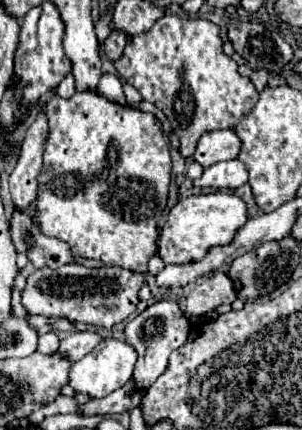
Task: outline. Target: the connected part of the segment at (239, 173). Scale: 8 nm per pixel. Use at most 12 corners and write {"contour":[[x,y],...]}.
{"contour":[[238,159],[204,169],[196,187],[238,189],[248,169]]}

